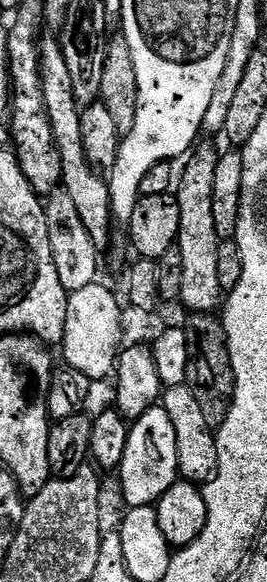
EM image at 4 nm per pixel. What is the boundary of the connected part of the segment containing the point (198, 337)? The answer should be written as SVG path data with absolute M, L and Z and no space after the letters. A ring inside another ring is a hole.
M191 313L187 316L185 330L189 345L186 387L193 393L205 421L212 429L218 429L229 417L231 402L235 396L235 374L229 357L227 331L222 318L211 313Z

